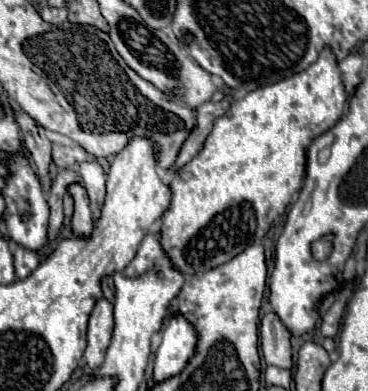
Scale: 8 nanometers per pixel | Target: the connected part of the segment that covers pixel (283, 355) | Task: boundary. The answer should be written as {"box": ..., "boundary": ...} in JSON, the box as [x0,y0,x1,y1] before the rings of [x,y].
{"box":[259,312,293,370],"boundary":[[[275,312],[263,316],[259,336],[261,336],[261,350],[263,350],[265,364],[291,370],[293,366],[291,336]]]}

